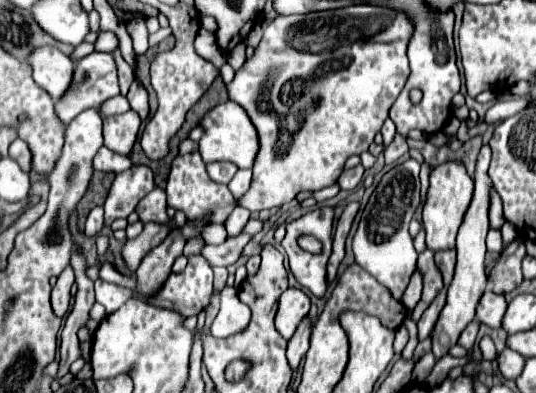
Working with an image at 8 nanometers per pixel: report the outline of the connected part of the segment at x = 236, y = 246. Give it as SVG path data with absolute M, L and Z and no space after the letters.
M240 234L236 238L228 238L224 240L222 244L218 246L210 246L206 244L202 248L202 256L210 262L210 266L230 266L234 264L240 254L242 254L242 248L252 240L250 234Z

